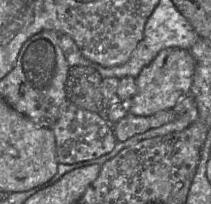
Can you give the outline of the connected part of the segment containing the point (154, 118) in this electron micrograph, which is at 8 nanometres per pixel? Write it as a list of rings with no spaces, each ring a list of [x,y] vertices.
[[[173,109],[159,111],[150,116],[136,116],[128,113],[113,125],[116,140],[124,142],[129,138],[174,121],[177,115]]]

